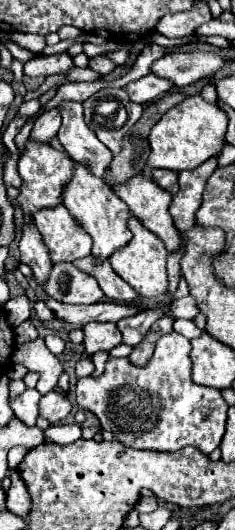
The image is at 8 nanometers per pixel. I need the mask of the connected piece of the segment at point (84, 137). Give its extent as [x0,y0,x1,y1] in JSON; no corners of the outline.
[58,102,112,178]

